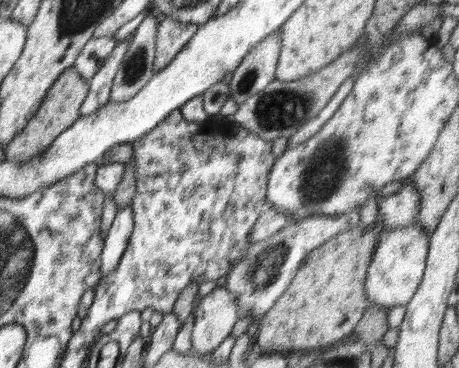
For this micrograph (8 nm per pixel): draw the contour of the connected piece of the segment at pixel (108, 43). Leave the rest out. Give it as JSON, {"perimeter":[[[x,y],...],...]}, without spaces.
{"perimeter":[[[113,36],[90,39],[76,57],[73,68],[80,73],[82,78],[91,79],[116,48],[116,43],[117,40]]]}

